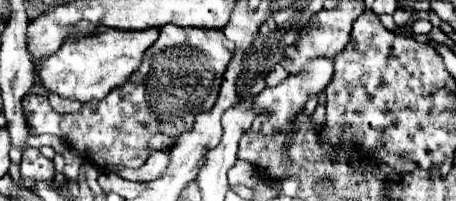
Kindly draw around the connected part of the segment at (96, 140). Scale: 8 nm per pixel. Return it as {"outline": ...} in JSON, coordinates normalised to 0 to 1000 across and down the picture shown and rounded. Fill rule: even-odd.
{"outline":[[[366,119],[353,139],[349,199],[318,259],[318,299],[309,338],[283,388],[283,408],[265,438],[252,438],[230,478],[230,498],[202,498],[182,512],[173,552],[160,567],[129,567],[121,557],[99,478],[64,468],[50,498],[50,557],[64,597],[64,667],[116,667],[138,687],[160,746],[178,766],[178,786],[195,816],[208,816],[226,856],[257,856],[261,836],[305,836],[318,816],[327,786],[327,697],[344,657],[366,667],[366,677],[397,677],[423,627],[423,597],[436,557],[450,557],[467,537],[480,428],[485,428],[485,378],[511,289],[515,219],[493,189],[485,149],[450,149],[450,139],[397,139]]]}

